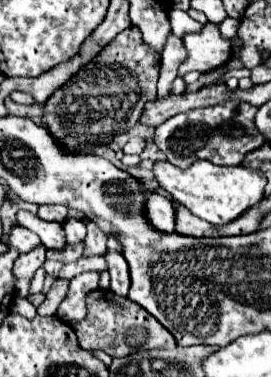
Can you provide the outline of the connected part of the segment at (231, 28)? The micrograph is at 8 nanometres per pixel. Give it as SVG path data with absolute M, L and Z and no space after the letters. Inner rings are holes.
M227 17L218 25L218 27L220 28L220 32L224 37L231 39L236 35L239 24L239 20Z

